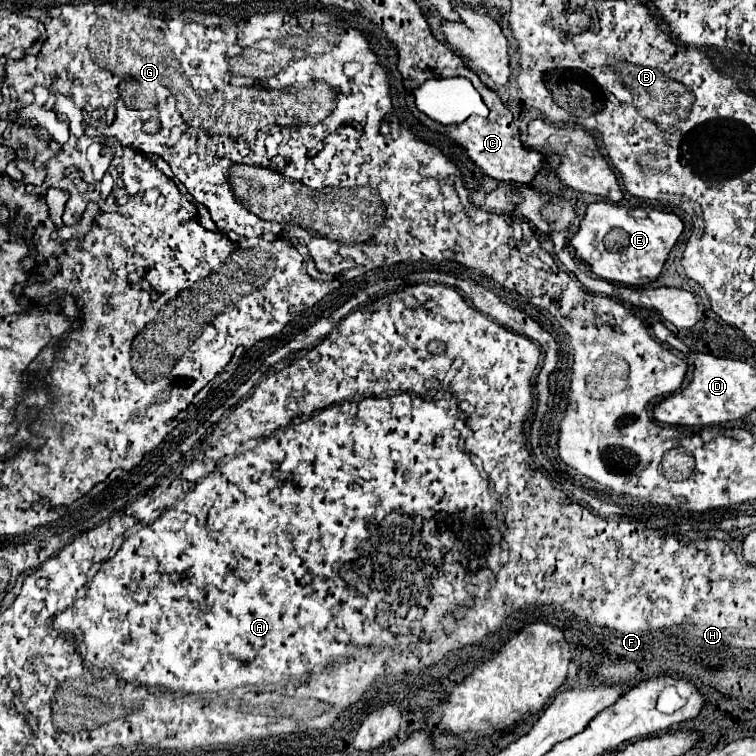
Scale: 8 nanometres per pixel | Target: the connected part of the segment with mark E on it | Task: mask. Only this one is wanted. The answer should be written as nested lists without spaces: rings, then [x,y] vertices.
[[[605,200],[587,206],[585,218],[579,224],[577,234],[571,238],[571,246],[575,248],[577,258],[585,260],[595,276],[627,286],[647,286],[659,278],[671,248],[683,232],[683,222],[673,212],[661,212],[649,206],[637,208],[645,209],[647,214],[635,218],[625,206]]]

